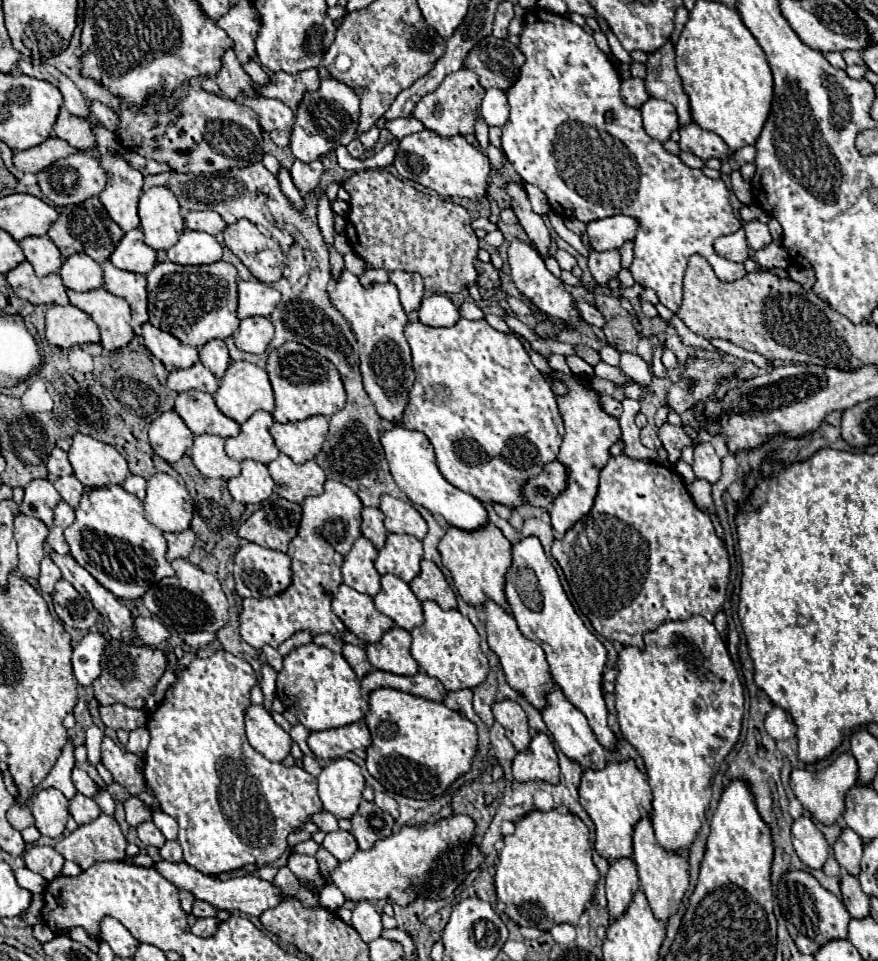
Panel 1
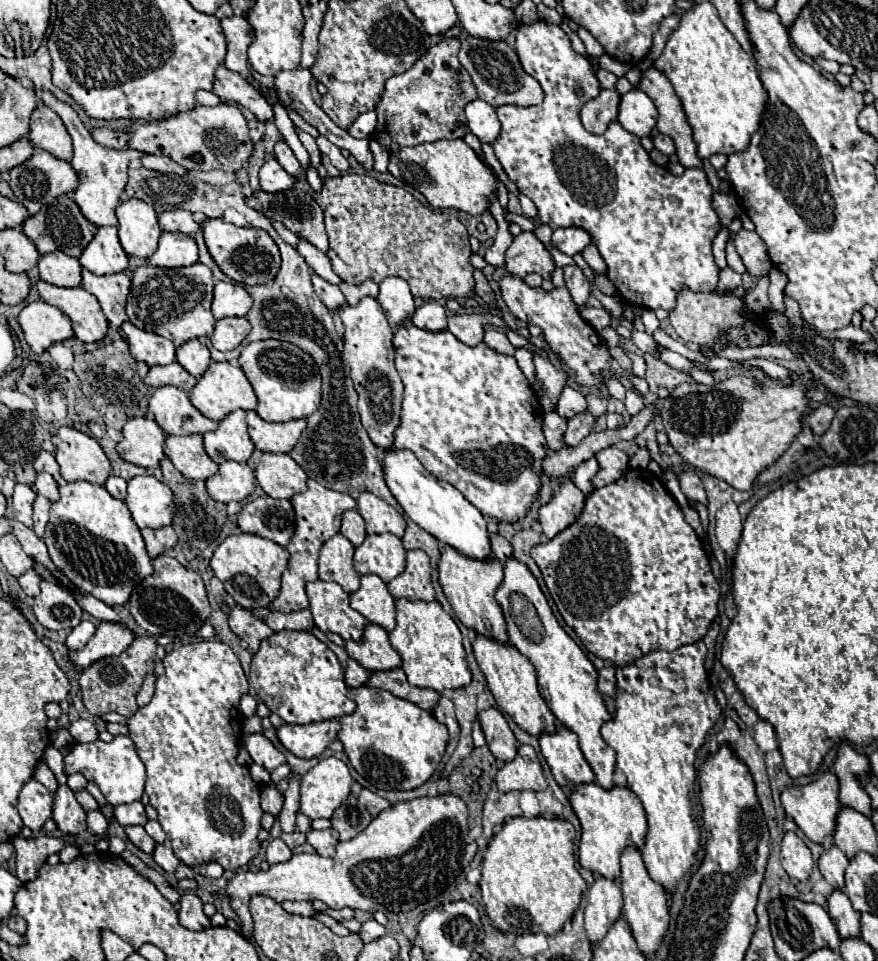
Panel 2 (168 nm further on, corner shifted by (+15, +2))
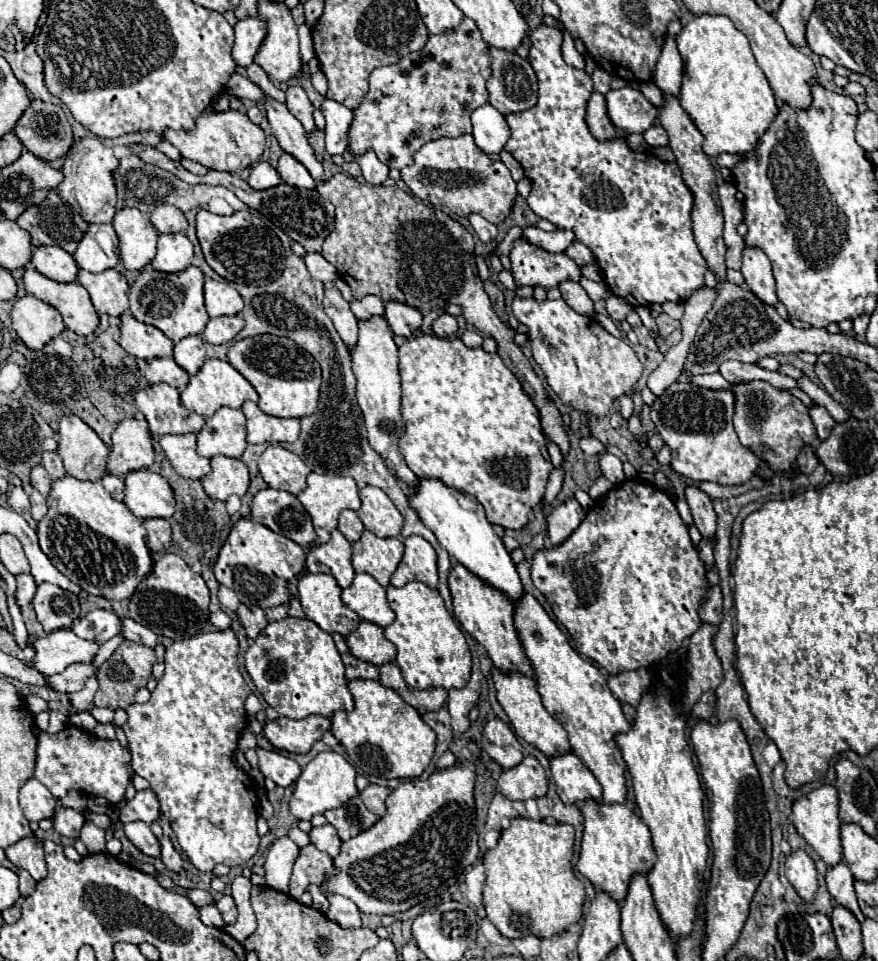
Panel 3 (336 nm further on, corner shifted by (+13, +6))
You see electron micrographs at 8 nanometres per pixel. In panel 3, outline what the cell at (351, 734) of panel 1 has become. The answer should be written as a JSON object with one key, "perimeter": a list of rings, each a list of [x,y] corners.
{"perimeter":[[[279,716],[273,722],[265,724],[265,736],[269,742],[287,752],[295,754],[307,754],[311,746],[321,740],[325,732],[331,730],[331,720],[325,716],[309,716],[303,720],[291,720],[285,716]]]}

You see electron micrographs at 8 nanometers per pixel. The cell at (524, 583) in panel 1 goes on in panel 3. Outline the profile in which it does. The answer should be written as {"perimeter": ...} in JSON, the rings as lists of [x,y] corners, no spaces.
{"perimeter":[[[525,592],[519,600],[515,600],[513,616],[523,650],[537,676],[537,692],[545,710],[567,730],[571,750],[587,764],[603,786],[603,802],[625,802],[625,762],[613,736],[627,732],[629,724],[621,712],[619,700],[615,700],[607,688],[605,676],[593,662],[587,662],[579,656],[579,652],[569,644],[567,636],[531,592]]]}

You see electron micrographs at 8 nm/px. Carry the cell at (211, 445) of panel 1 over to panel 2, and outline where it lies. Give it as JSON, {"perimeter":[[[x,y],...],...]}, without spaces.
{"perimeter":[[[167,436],[165,454],[173,466],[189,480],[207,480],[217,472],[217,464],[207,456],[203,438],[191,436]]]}

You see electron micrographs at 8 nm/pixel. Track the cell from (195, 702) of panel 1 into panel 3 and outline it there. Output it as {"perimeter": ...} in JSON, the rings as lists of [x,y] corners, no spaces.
{"perimeter":[[[217,630],[173,642],[165,650],[165,672],[151,692],[149,702],[131,704],[127,708],[129,718],[121,726],[129,740],[135,772],[151,784],[151,790],[161,802],[161,812],[169,818],[181,848],[201,872],[211,872],[215,864],[225,864],[229,868],[245,864],[255,856],[261,840],[255,826],[259,818],[255,786],[233,760],[239,736],[247,726],[243,704],[251,694],[237,666],[237,650],[237,638],[231,630]]]}

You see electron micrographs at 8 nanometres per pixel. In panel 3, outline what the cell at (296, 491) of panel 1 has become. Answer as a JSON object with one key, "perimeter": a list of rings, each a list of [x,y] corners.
{"perimeter":[[[267,446],[259,458],[259,472],[269,488],[299,494],[307,486],[305,478],[311,470],[297,454],[283,446]]]}

